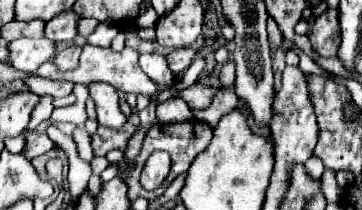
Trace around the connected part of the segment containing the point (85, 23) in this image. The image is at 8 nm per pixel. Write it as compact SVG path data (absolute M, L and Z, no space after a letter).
M80 17L80 21L78 21L78 35L90 35L90 33L96 29L98 23L100 23L98 19L92 19L92 17Z

